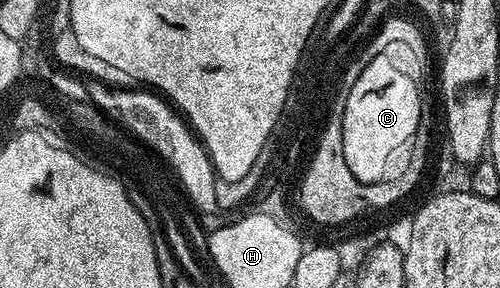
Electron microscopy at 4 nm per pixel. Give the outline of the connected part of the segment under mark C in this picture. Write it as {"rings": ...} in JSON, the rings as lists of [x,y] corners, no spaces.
{"rings":[[[390,57],[374,58],[357,77],[354,90],[349,92],[344,110],[344,160],[349,171],[361,182],[381,181],[386,160],[412,141],[410,138],[419,126],[423,106],[419,103],[419,90],[410,76]]]}

